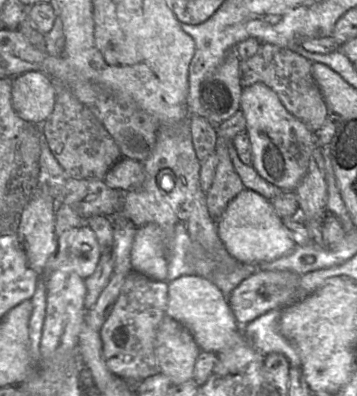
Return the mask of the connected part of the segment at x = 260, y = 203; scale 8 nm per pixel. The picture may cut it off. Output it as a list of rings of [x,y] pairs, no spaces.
[[[244,188],[228,204],[217,224],[218,235],[225,248],[243,263],[259,265],[270,262],[288,254],[295,246],[271,203],[250,189]]]

